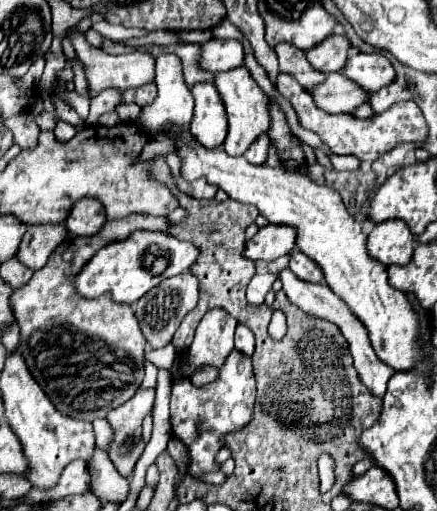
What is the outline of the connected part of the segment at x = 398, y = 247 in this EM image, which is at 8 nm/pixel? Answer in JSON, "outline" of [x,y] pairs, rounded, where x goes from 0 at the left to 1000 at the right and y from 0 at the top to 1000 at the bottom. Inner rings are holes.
{"outline":[[[876,432],[844,456],[840,491],[876,519],[931,519],[945,499],[945,460],[927,432]]]}

